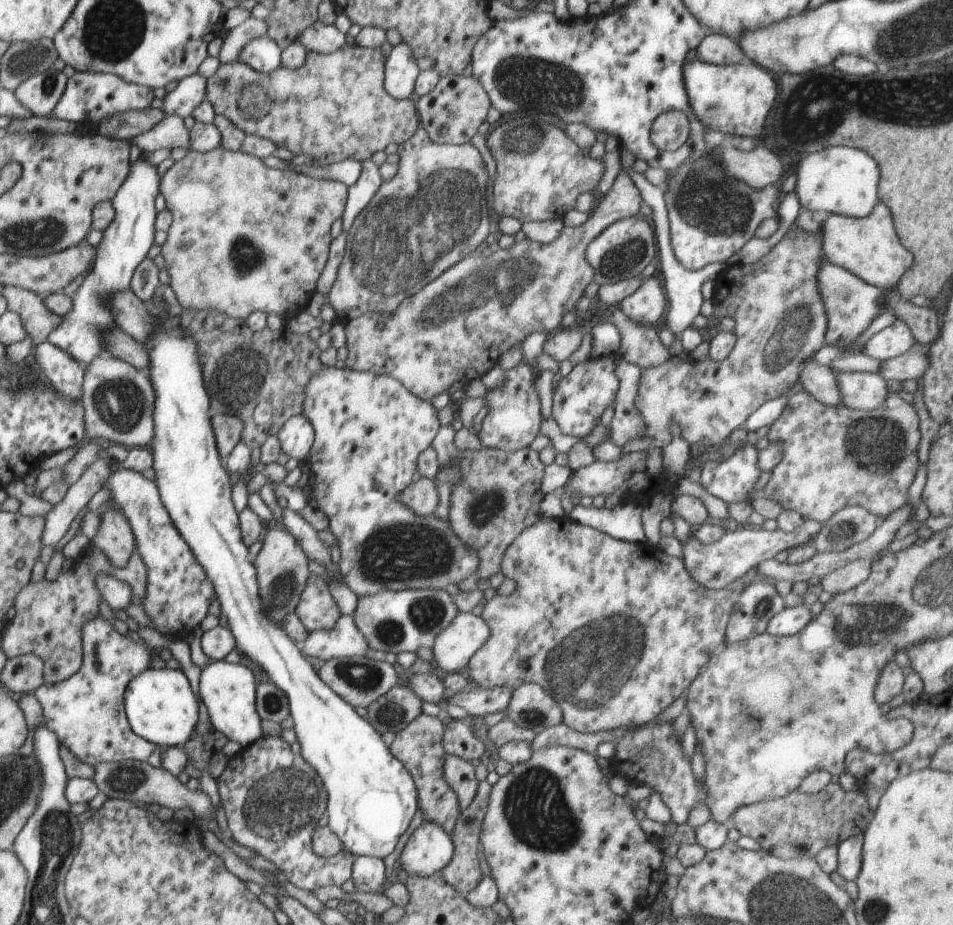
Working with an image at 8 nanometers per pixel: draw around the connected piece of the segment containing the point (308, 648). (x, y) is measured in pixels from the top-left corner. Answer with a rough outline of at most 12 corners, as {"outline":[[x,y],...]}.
{"outline":[[352,615],[309,634],[304,656],[323,661],[369,652]]}

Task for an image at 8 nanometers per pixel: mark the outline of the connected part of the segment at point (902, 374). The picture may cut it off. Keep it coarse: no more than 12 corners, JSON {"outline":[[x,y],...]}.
{"outline":[[915,342],[908,352],[882,362],[880,378],[904,382],[930,368],[928,350]]}

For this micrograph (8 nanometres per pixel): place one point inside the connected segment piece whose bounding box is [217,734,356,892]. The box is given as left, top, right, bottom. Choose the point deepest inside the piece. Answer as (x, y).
(273, 799)

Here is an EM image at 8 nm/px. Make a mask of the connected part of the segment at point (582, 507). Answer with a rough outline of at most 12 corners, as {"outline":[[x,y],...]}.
{"outline":[[589,501],[567,516],[626,542],[646,542],[642,506],[618,502],[594,508]]}

